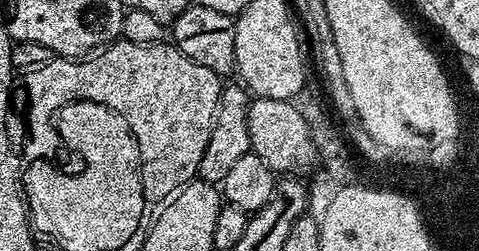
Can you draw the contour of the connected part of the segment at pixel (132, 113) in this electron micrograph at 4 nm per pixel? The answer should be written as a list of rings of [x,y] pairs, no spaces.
[[[117,41],[109,43],[107,47],[103,48],[102,53],[97,54],[95,57],[81,57],[77,60],[53,57],[46,65],[33,67],[31,71],[27,72],[25,79],[27,83],[26,95],[44,95],[48,91],[46,95],[62,97],[62,101],[67,101],[68,103],[74,102],[76,98],[81,96],[88,96],[91,103],[104,100],[105,103],[110,103],[111,107],[119,109],[122,112],[122,117],[129,123],[130,129],[134,130],[136,135],[140,135],[139,144],[144,144],[144,175],[148,175],[148,187],[152,187],[152,191],[156,191],[156,195],[161,195],[163,199],[167,200],[175,195],[184,184],[191,183],[197,178],[200,162],[202,161],[202,153],[206,153],[206,141],[210,141],[212,122],[216,120],[216,106],[220,100],[222,79],[221,76],[215,75],[210,69],[206,69],[206,65],[198,65],[194,61],[187,59],[171,42],[161,41],[150,45],[138,45],[127,41]]]

